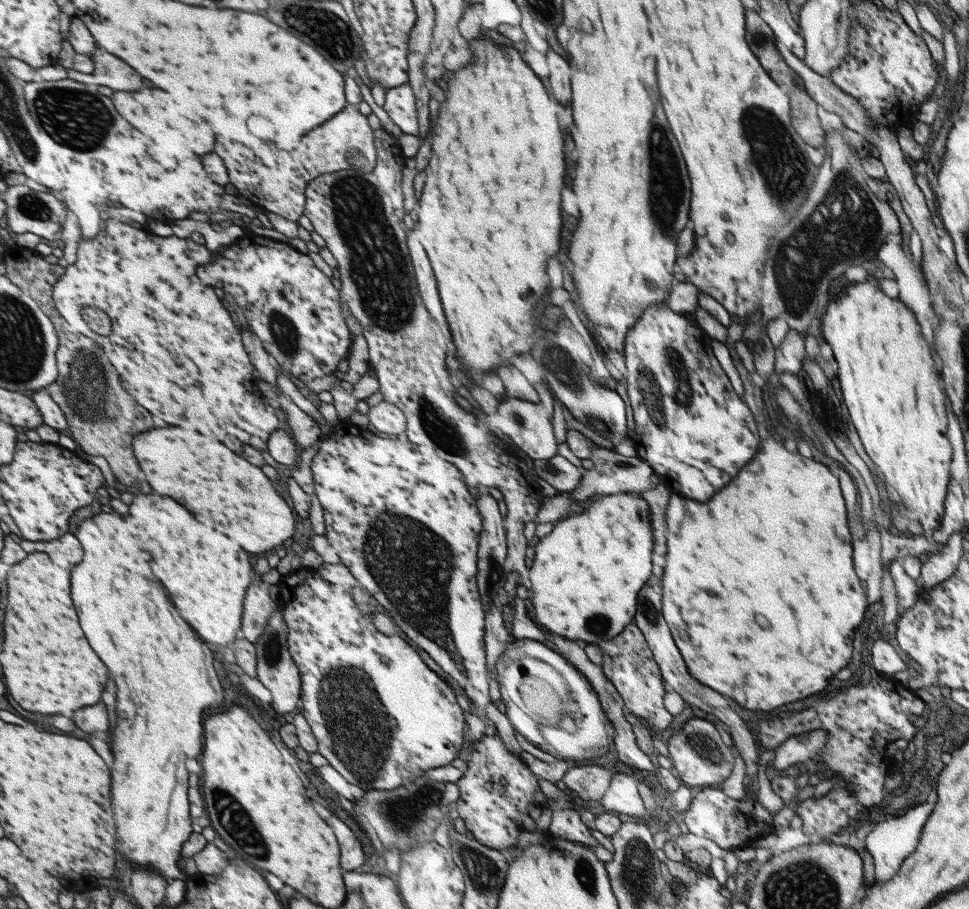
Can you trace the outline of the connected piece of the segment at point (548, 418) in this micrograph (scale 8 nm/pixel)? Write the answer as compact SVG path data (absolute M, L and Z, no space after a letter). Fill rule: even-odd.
M548 394L542 396L542 402L536 404L518 398L506 398L502 404L498 405L498 410L494 413L494 422L498 422L498 428L512 438L516 446L524 450L525 455L533 460L547 460L557 453L558 442L554 437L552 429L552 413L554 410L554 400Z

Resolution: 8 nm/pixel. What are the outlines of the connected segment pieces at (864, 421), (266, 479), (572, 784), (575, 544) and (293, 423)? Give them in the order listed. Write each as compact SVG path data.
M852 282L852 286L849 286L844 290L842 296L838 296L836 300L828 303L826 312L821 318L821 331L825 338L825 342L828 343L834 354L836 362L839 366L839 383L841 386L841 393L843 402L848 406L850 418L854 420L854 428L858 430L860 434L860 440L868 452L868 456L874 460L876 466L880 466L880 470L876 472L880 477L884 476L888 480L888 484L900 494L902 502L906 506L912 506L912 508L918 508L922 510L926 516L930 518L942 518L944 516L944 500L946 500L946 490L948 490L948 482L950 482L950 462L952 462L952 445L948 438L948 415L946 414L946 400L944 400L944 392L940 388L940 372L934 368L934 360L932 360L932 354L930 354L930 346L928 342L922 338L922 332L920 332L920 324L916 320L916 316L906 308L906 304L902 304L900 300L894 300L894 298L888 298L880 288L866 283Z
M170 426L146 432L135 443L136 454L148 472L148 480L160 494L172 496L180 500L180 504L188 504L192 512L210 512L212 518L228 526L224 528L228 530L228 536L244 544L248 552L270 552L294 538L296 514L288 500L278 494L270 476L218 438Z
M576 765L564 775L561 785L584 800L601 801L610 788L614 772L598 765Z
M621 492L620 494L606 494L602 495L602 498L594 501L594 504L582 514L582 516L570 516L568 520L562 520L554 526L554 530L542 538L536 546L536 556L534 556L534 564L530 568L530 582L532 582L532 588L530 592L534 594L530 598L530 618L536 620L536 624L544 626L546 630L554 632L554 634L560 634L560 636L568 636L568 640L584 640L584 642L590 642L598 644L603 640L610 640L615 636L621 634L625 628L633 623L634 615L636 615L636 602L638 602L638 592L642 590L642 586L646 584L646 580L650 578L652 574L652 525L650 522L650 507L648 503L638 494L638 492Z
M284 392L280 394L278 399L274 400L279 402L280 410L284 410L288 415L288 423L290 424L288 430L293 434L302 449L320 442L322 427L313 416L310 416Z

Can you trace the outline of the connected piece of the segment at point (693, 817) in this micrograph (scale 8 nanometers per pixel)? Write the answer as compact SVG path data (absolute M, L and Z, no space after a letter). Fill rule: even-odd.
M705 787L692 799L690 807L684 815L684 822L690 833L713 840L726 850L746 847L749 842L756 840L766 832L772 832L775 813L764 808L754 791L747 789L747 795L740 800L730 798L722 789Z

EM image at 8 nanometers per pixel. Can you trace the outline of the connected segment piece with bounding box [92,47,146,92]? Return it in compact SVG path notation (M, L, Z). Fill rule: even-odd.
M99 47L92 57L96 63L96 73L92 73L92 76L96 78L98 84L128 92L138 92L146 86L142 74L136 68L132 68L128 62L118 58L116 54L100 50Z

